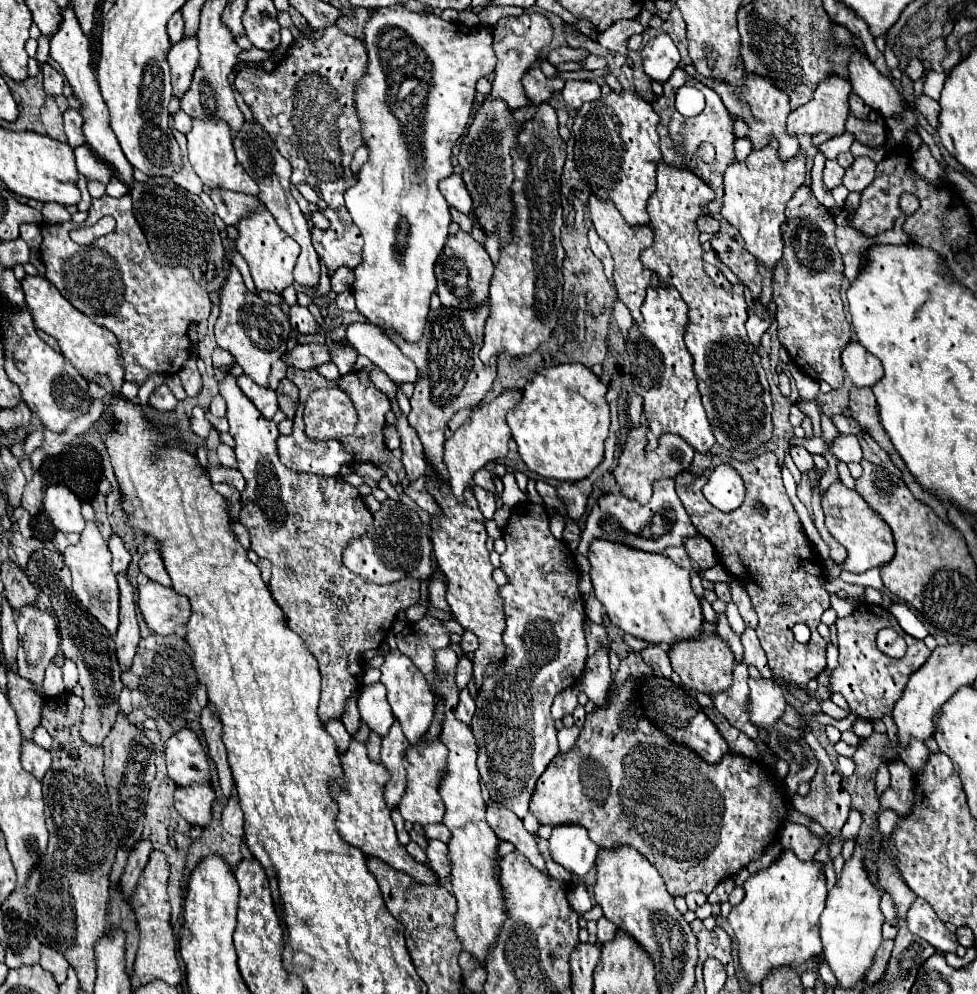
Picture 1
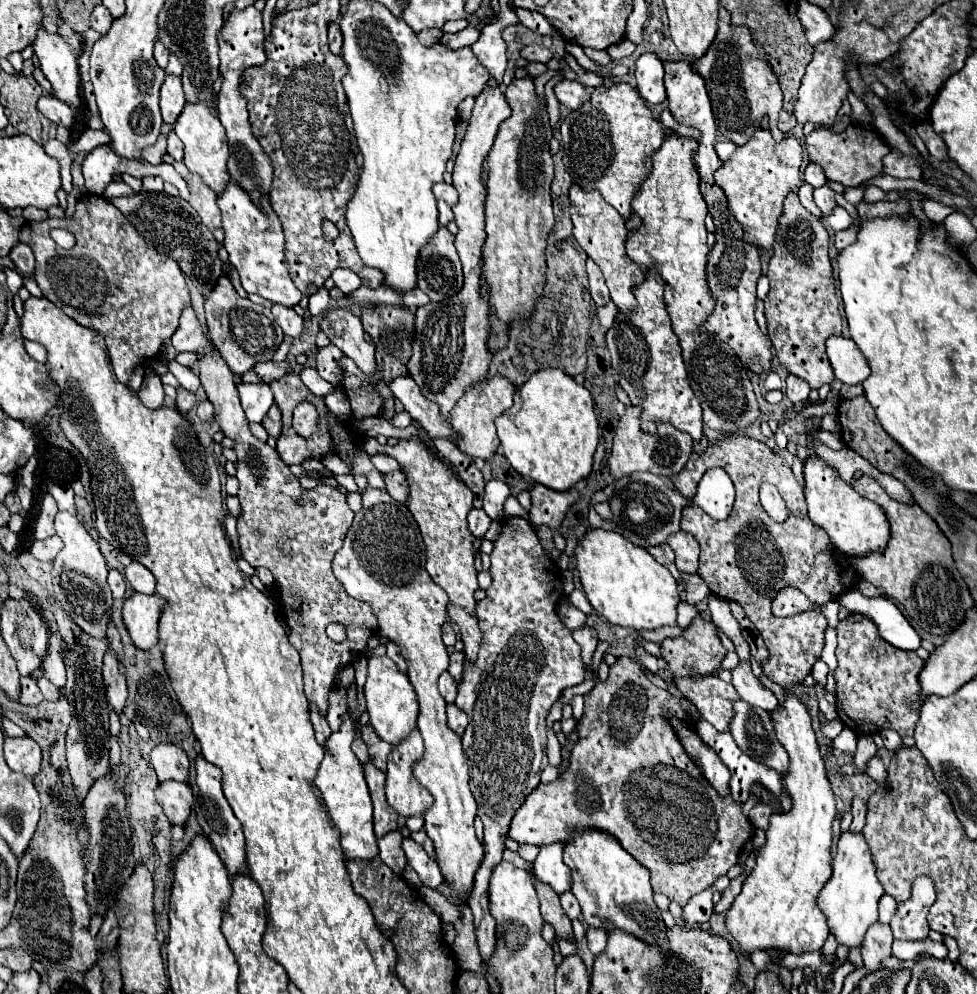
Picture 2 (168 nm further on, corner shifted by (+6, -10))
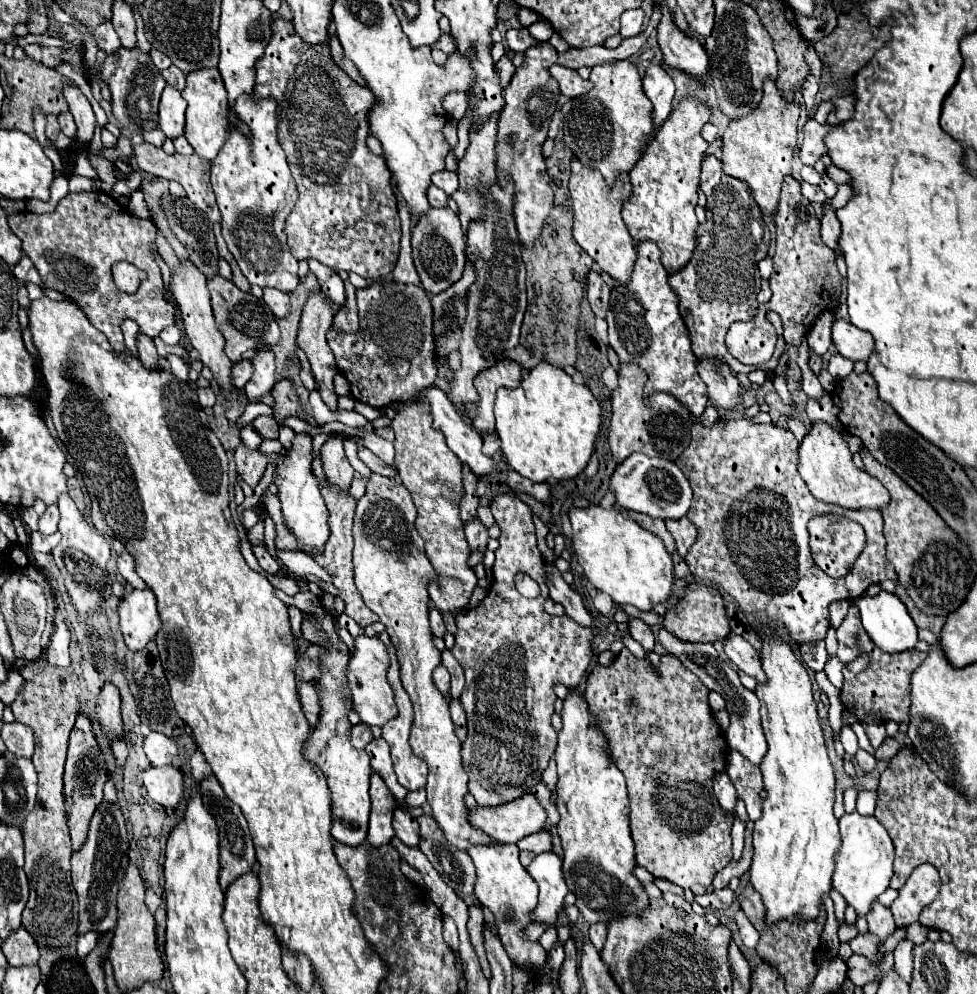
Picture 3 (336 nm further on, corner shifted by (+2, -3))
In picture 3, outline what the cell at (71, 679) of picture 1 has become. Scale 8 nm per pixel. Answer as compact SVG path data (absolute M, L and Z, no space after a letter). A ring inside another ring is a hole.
M60 621L56 623L56 629L50 637L48 649L46 649L46 661L50 665L58 665L58 667L68 667L70 665L70 657L68 657L68 643L70 643L70 631L68 627Z

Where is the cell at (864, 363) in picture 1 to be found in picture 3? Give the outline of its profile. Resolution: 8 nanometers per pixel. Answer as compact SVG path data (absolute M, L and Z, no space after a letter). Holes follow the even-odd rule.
M842 319L832 321L832 343L836 345L836 351L852 363L868 361L874 349L874 339L868 331L860 331L858 327Z

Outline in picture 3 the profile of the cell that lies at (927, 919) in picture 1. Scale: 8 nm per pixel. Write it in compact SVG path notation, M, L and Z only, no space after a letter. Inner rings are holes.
M920 865L912 871L906 885L898 891L898 899L892 903L890 911L894 915L896 927L908 927L918 921L922 909L934 901L940 889L940 873L934 865Z

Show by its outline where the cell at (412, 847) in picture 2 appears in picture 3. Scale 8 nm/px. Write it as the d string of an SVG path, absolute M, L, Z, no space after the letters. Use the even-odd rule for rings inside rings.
M402 809L394 811L394 831L404 845L408 847L420 845L420 827L418 827L418 821L410 817L410 813L404 813Z

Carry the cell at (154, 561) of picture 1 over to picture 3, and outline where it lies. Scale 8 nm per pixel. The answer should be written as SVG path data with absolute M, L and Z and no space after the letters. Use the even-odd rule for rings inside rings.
M124 551L120 557L118 557L118 571L120 571L120 575L134 587L134 589L146 589L148 585L138 577L138 573L136 573L136 561L134 561L134 557L128 553L128 551Z

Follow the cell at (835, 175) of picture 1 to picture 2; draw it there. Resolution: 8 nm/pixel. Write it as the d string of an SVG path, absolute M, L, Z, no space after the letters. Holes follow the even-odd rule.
M826 184L820 186L820 188L816 188L816 190L814 190L814 202L816 202L816 206L822 210L824 216L830 216L832 210L834 210L834 206L836 206L834 190L828 188Z

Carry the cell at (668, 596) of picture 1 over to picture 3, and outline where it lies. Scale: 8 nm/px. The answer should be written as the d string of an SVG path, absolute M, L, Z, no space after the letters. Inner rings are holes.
M590 505L584 509L570 509L574 555L584 569L586 579L602 593L608 593L616 605L634 605L640 611L652 611L654 605L664 603L672 595L674 565L672 557L664 549L660 537L642 529L636 521L628 519L616 509L602 509L600 505Z

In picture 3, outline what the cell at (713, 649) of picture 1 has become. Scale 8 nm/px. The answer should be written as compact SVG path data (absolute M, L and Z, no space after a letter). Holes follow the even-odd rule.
M692 583L688 587L688 591L684 593L682 601L664 615L662 625L674 637L678 637L682 641L694 641L694 643L724 641L726 635L730 633L730 623L728 623L728 617L724 611L724 601L722 601L720 591L716 587L698 585L698 583Z

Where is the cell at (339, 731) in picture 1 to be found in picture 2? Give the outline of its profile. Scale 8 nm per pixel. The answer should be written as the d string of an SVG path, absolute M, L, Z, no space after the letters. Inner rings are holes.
M310 704L310 718L312 718L312 724L314 724L314 732L316 732L316 740L320 744L326 742L326 736L330 736L330 726L326 722L326 718L318 712L316 704Z

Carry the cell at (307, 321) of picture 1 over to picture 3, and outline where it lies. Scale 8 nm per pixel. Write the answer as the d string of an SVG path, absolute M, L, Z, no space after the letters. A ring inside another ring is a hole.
M266 287L262 299L268 303L268 307L272 309L272 313L278 319L288 317L288 313L290 313L290 297L286 293L282 293L278 289L272 289L272 287Z

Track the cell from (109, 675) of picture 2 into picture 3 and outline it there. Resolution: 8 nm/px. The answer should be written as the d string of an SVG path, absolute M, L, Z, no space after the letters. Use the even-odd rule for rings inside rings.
M106 683L98 697L98 721L102 723L108 739L122 735L122 713L120 713L120 691L114 683Z

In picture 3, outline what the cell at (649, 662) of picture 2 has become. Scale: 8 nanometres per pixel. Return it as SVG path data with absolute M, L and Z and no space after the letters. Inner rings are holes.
M630 619L628 627L630 627L630 635L632 635L632 639L634 639L634 641L638 641L638 643L644 647L644 651L646 651L646 653L654 649L656 639L654 639L654 635L652 635L650 627L648 627L644 621L640 621L640 619Z

